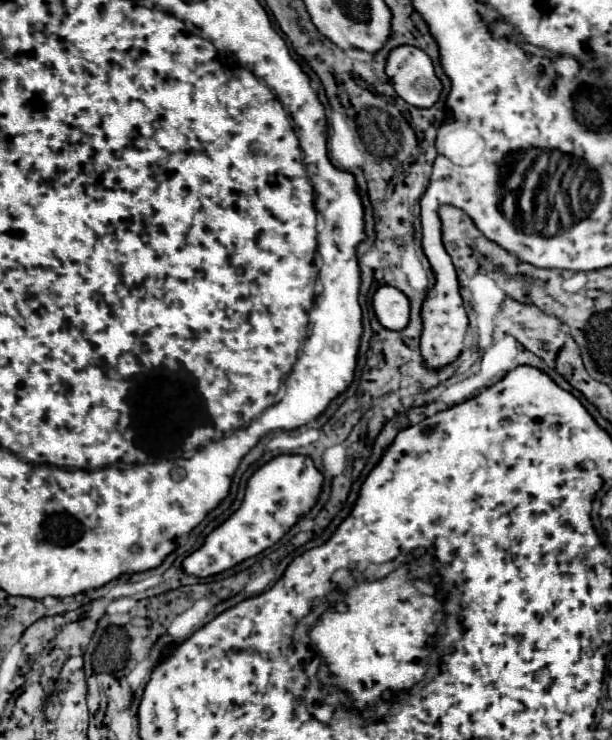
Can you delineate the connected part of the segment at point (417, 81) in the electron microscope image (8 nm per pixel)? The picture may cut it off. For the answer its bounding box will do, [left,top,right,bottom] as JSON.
[385,46,443,108]

